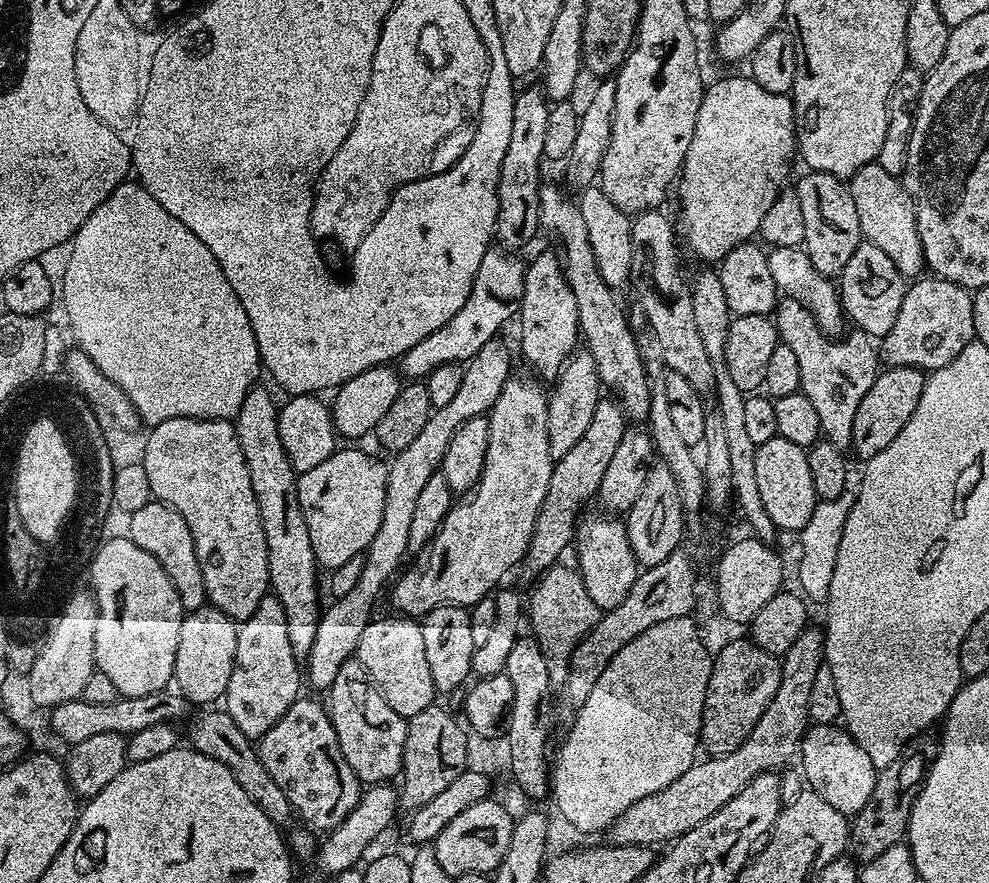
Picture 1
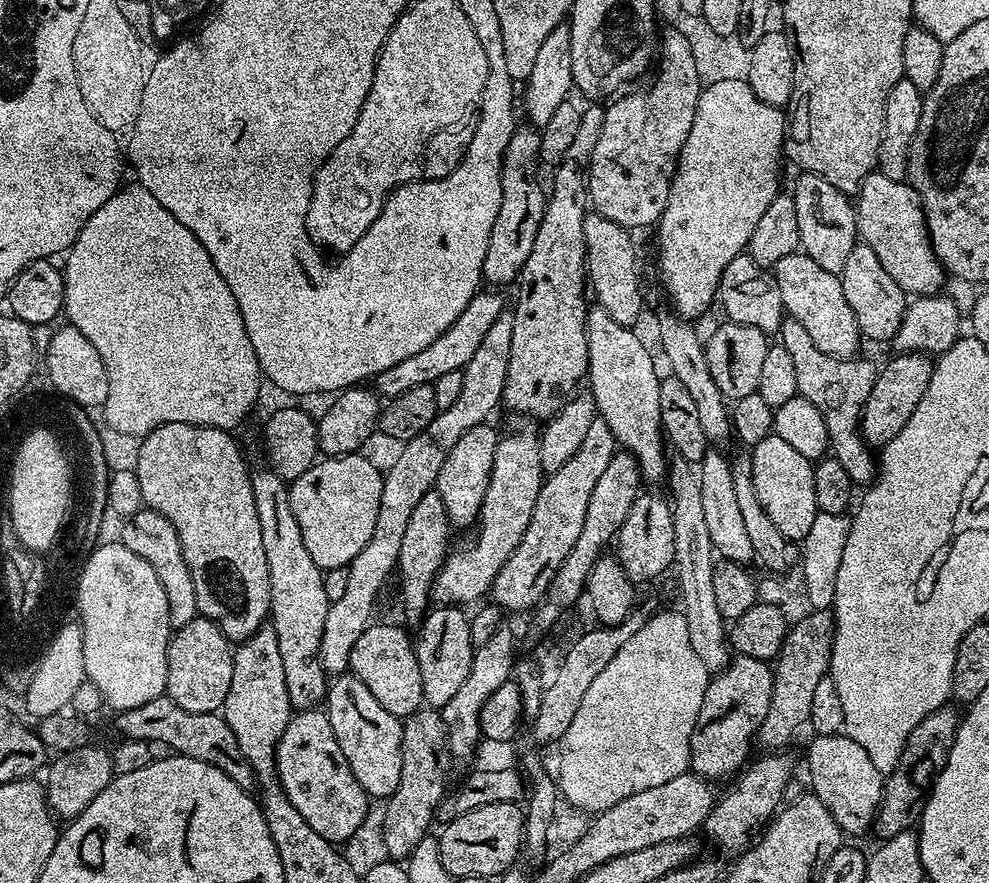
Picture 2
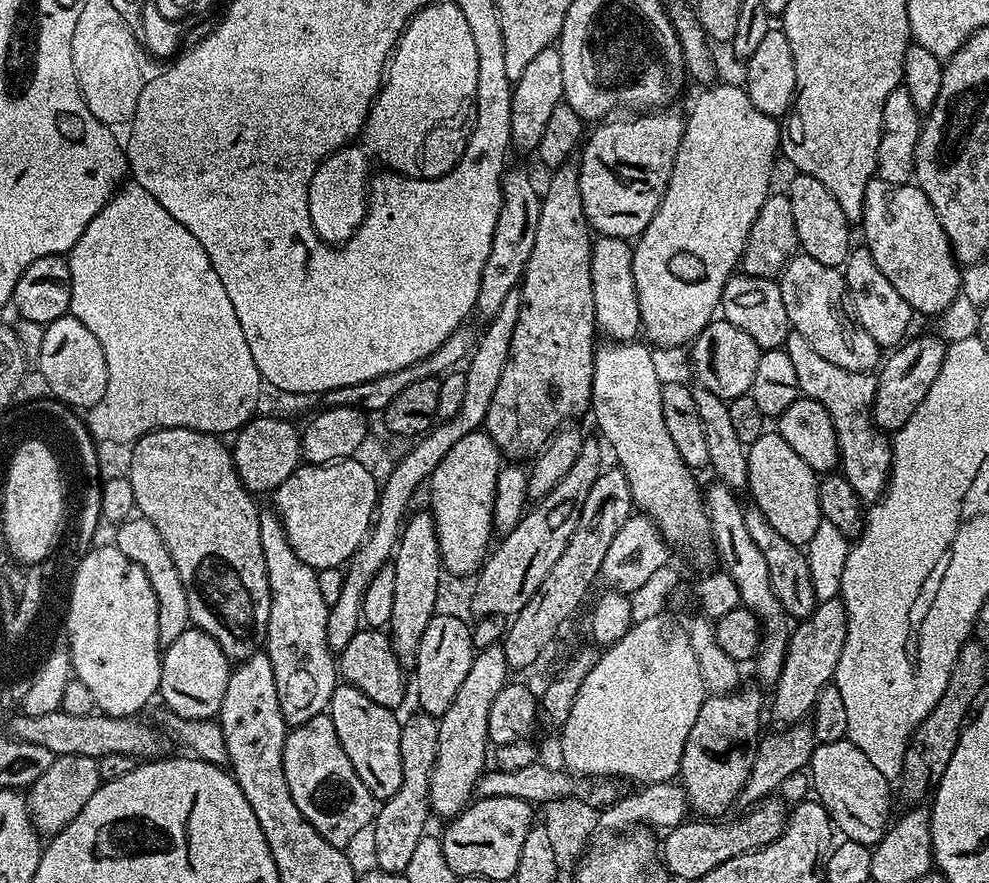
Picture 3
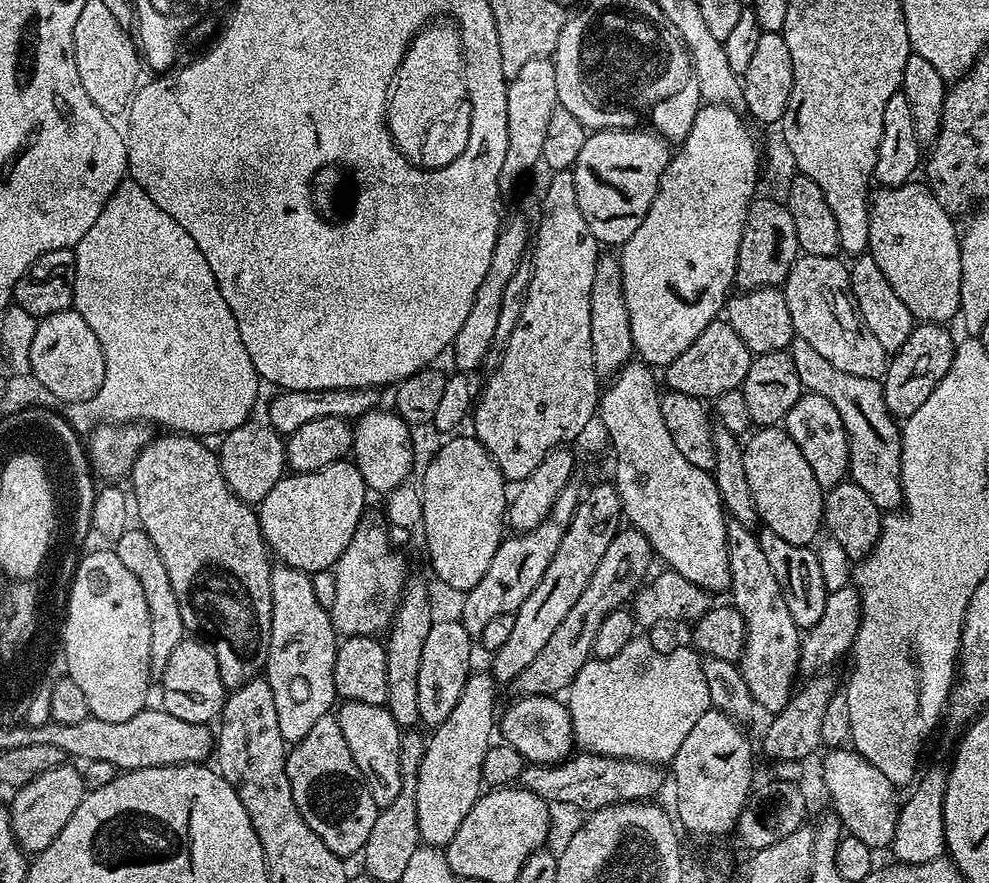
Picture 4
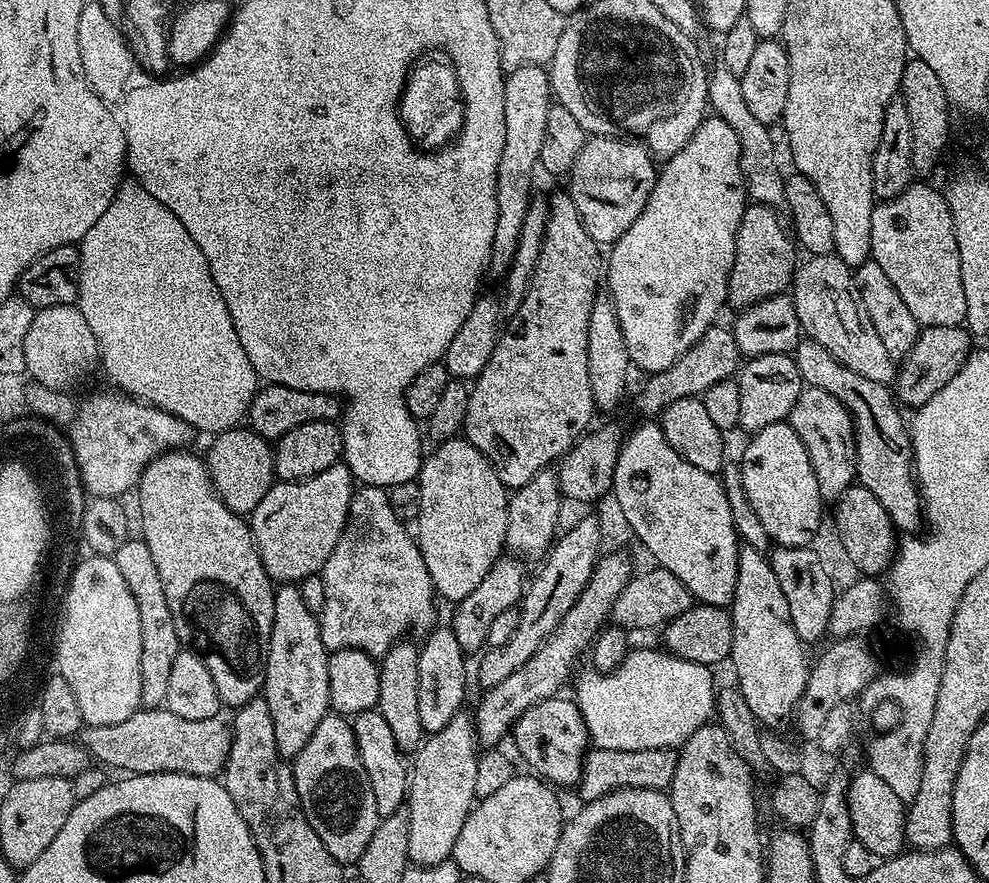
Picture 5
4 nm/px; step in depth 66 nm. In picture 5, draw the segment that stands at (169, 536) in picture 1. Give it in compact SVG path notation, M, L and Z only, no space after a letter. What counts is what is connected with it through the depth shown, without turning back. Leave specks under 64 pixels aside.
M129 538L118 546L114 559L122 578L126 578L126 586L130 586L130 594L134 594L134 602L138 602L138 618L142 618L141 701L148 706L160 706L166 698L166 685L174 667L174 658L182 651L182 641L174 630L174 618L170 606L166 606L166 594L162 594L162 582L158 579L154 558L150 558L150 546L146 546L142 538Z

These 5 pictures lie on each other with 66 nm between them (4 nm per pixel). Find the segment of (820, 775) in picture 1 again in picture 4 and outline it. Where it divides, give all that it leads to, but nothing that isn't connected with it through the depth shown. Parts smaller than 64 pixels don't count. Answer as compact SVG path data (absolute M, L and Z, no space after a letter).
M851 747L833 748L825 751L823 756L824 788L832 799L831 807L839 814L840 821L844 824L844 832L860 839L861 842L866 842L866 846L870 846L873 850L887 849L894 838L894 826L898 826L901 801L896 800L897 785L892 784L890 778L886 778L882 770L878 770L878 766L871 764L862 753Z

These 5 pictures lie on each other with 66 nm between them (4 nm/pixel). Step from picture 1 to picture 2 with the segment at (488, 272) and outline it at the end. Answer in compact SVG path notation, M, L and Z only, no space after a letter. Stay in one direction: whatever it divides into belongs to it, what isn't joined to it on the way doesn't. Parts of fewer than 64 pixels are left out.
M481 290L477 292L476 297L466 306L466 310L462 310L462 314L454 318L451 326L441 336L434 338L430 346L426 346L426 350L412 355L411 358L405 358L403 362L397 362L394 366L389 366L388 369L378 373L374 377L376 395L385 401L390 401L414 386L432 385L435 380L442 378L442 374L450 374L450 370L463 372L466 362L470 362L470 358L474 358L475 352L478 351L482 337L490 331L490 326L494 326L494 318L498 318L500 313L505 311L506 304L496 292L499 291Z

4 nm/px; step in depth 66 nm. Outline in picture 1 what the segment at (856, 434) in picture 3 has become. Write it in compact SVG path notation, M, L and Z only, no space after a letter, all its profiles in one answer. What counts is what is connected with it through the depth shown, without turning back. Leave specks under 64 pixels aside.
M784 298L777 303L774 323L779 343L794 350L798 361L800 391L810 398L818 414L823 439L835 448L847 449L854 434L854 414L858 414L858 406L862 398L866 398L866 390L874 386L882 368L877 345L859 330L852 330L843 338L828 336L819 328L810 310L794 299Z

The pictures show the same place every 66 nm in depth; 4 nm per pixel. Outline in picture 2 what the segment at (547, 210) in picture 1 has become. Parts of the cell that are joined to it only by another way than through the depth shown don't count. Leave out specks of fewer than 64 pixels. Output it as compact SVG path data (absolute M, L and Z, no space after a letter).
M592 306L588 309L588 374L586 377L587 391L592 393L594 402L596 403L596 410L599 419L606 422L606 426L610 426L610 430L614 434L617 445L623 451L629 452L629 454L636 459L636 464L640 467L640 475L645 481L648 480L660 480L663 481L666 476L666 456L664 460L664 446L666 450L666 437L660 426L660 411L658 410L658 390L660 389L661 377L656 376L656 364L652 361L652 356L648 353L648 348L639 340L638 337L632 333L633 329L626 324L619 324L614 322L614 318L610 318L610 314L606 314L606 310L602 310L598 306Z

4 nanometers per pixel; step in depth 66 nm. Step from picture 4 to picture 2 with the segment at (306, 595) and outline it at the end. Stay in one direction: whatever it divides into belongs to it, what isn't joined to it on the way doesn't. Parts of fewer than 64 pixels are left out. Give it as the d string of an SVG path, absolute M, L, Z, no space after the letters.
M263 466L251 473L254 490L254 506L258 510L258 526L262 526L262 546L266 550L266 566L270 570L270 626L278 634L278 654L282 656L282 670L286 672L286 690L290 694L293 709L312 710L325 699L329 681L324 674L320 661L322 646L322 626L326 626L327 600L324 572L310 558L306 546L302 543L302 532L298 530L298 520L290 510L288 484L271 467Z

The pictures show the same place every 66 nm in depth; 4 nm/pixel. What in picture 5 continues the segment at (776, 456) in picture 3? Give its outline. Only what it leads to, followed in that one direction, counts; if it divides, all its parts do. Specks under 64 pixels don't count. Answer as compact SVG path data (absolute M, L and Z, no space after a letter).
M781 422L766 426L749 440L752 441L745 446L744 457L739 457L738 463L750 506L777 545L785 548L811 545L820 528L822 497L802 438L798 438L791 424Z

